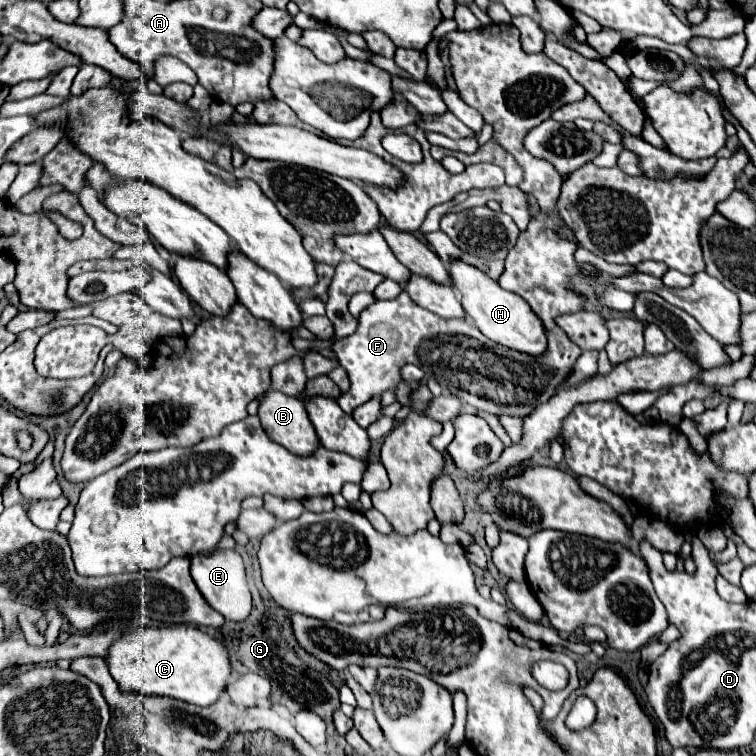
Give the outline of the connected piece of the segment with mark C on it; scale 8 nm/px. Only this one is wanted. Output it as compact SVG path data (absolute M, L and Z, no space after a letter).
M173 624L173 626L159 626L159 628L143 628L139 632L125 634L119 638L105 656L109 664L109 672L113 680L125 692L139 692L143 696L171 696L189 704L209 706L215 704L225 694L225 684L231 678L231 660L229 652L223 642L205 634L197 626Z

